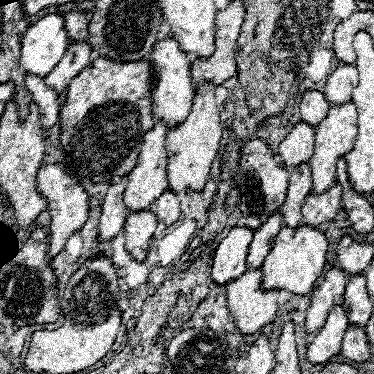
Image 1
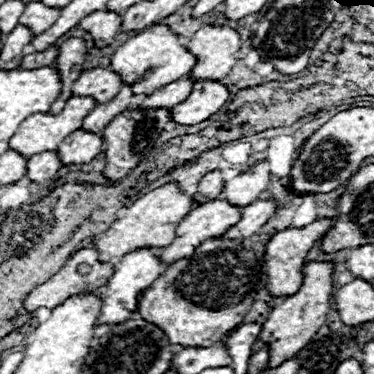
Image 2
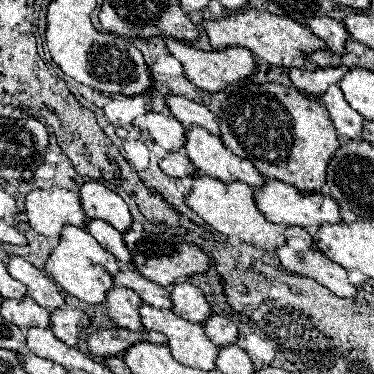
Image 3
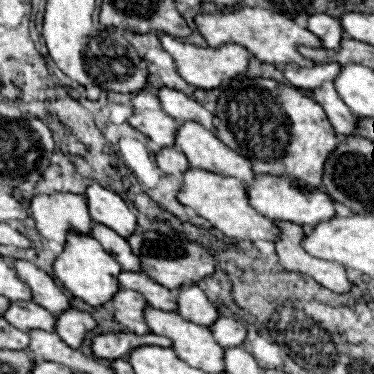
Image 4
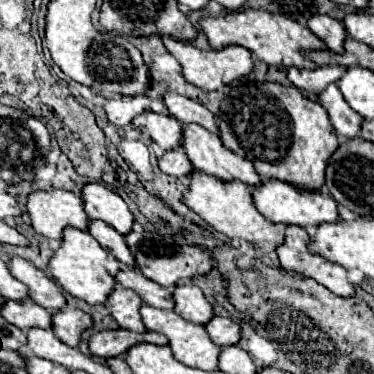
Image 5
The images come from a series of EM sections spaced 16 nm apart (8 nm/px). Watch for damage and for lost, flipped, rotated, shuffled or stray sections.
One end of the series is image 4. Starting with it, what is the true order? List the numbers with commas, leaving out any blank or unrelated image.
4, 1, 5, 3, 2

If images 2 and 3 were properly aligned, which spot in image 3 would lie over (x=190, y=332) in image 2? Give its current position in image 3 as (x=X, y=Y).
(x=322, y=133)

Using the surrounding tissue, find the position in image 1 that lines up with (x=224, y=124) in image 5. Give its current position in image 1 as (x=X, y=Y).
(x=116, y=171)

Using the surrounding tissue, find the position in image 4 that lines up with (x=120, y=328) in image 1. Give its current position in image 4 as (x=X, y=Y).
(x=72, y=81)

